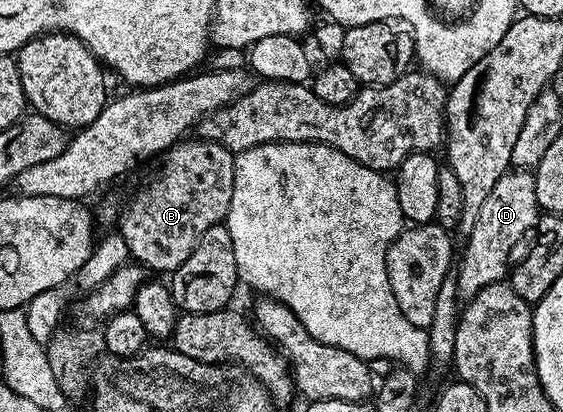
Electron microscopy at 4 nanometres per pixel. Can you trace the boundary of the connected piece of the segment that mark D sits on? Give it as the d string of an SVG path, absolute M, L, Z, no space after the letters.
M529 169L509 170L496 182L496 188L488 196L484 208L480 208L480 216L476 216L476 224L465 239L466 251L461 251L462 263L457 263L456 277L458 292L463 299L469 300L488 284L496 284L507 277L511 265L510 253L514 245L537 227L540 207L536 200L536 184L533 173Z

